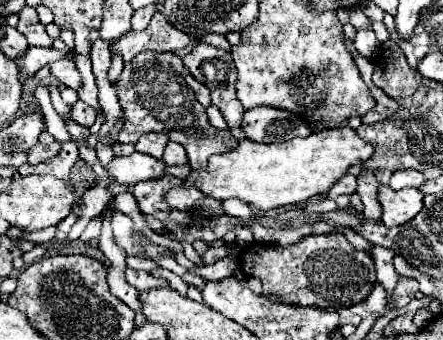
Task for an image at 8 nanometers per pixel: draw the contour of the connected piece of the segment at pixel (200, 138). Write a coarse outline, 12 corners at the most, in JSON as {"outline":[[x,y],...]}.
{"outline":[[139,53],[117,95],[117,141],[159,131],[193,169],[239,141],[215,129],[173,53]]}

